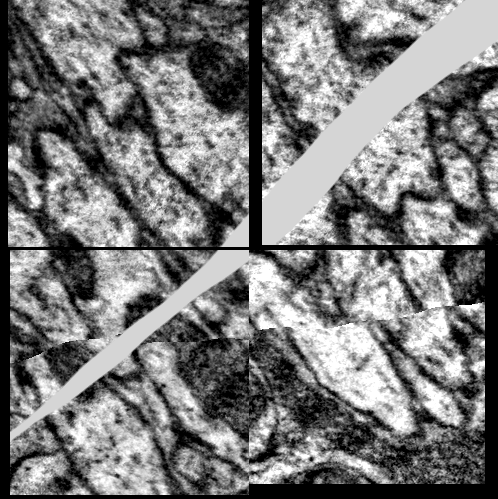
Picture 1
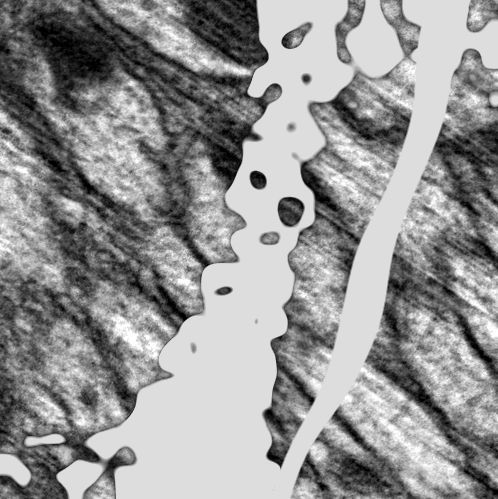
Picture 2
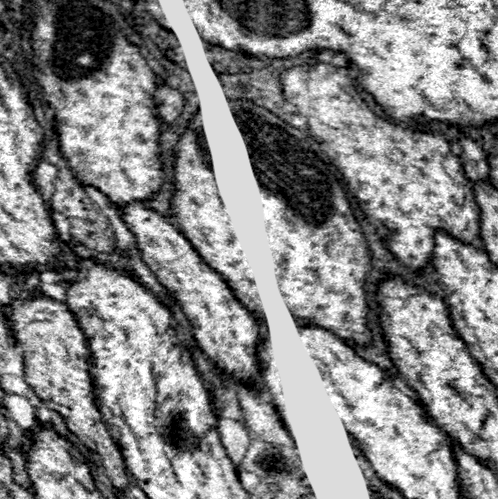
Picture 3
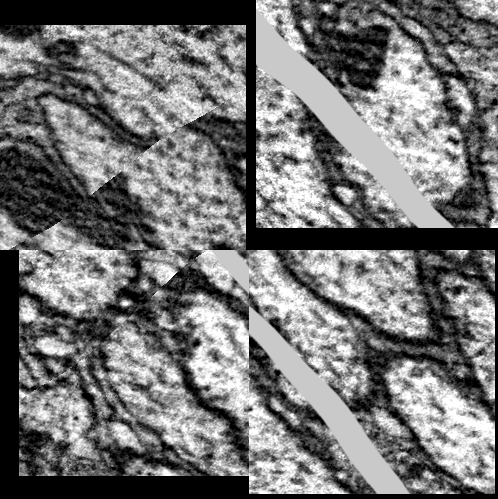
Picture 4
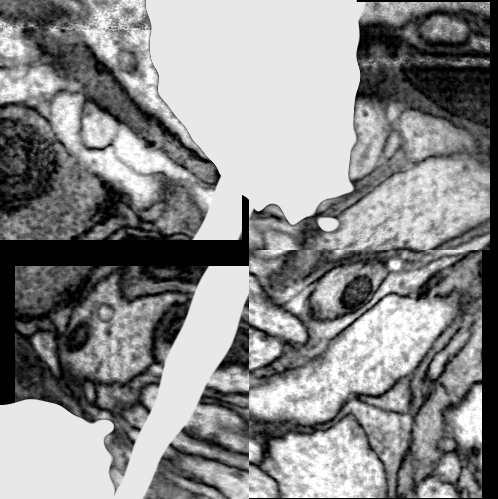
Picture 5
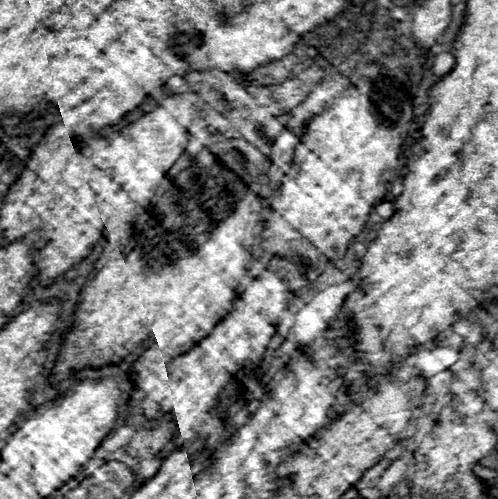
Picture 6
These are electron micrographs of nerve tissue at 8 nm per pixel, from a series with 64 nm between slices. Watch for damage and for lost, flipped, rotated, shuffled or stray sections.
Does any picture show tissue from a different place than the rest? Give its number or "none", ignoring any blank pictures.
5

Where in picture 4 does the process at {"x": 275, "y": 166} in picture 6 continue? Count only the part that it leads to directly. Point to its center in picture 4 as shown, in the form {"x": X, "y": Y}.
{"x": 460, "y": 98}

